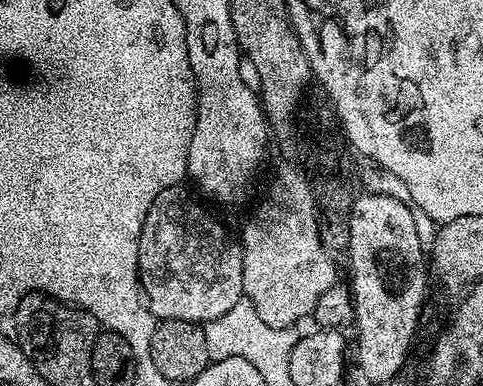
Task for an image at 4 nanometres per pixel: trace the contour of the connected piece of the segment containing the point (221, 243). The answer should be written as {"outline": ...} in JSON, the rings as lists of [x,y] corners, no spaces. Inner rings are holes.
{"outline":[[[184,186],[167,188],[158,194],[158,198],[154,198],[138,242],[138,266],[144,299],[155,312],[157,321],[171,318],[204,326],[207,320],[208,323],[215,322],[227,316],[234,304],[245,297],[242,286],[242,248],[237,237],[231,236]]]}

